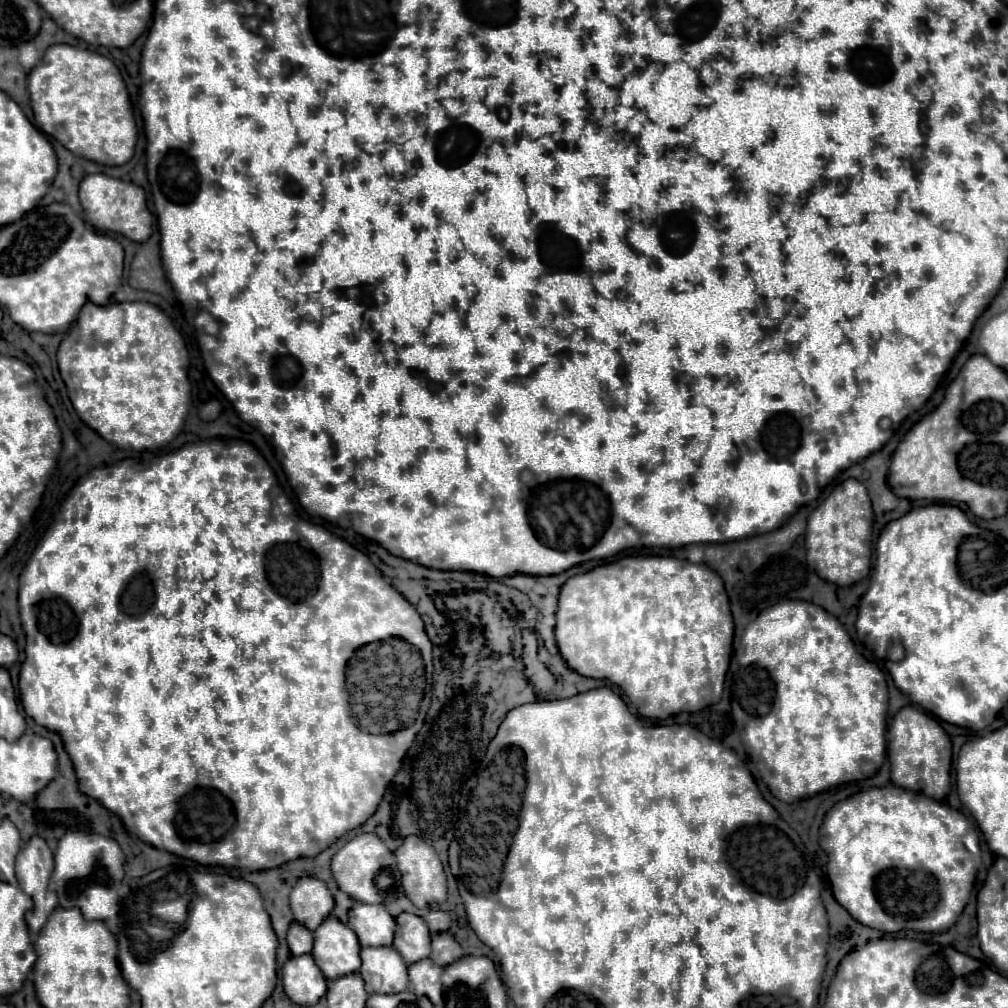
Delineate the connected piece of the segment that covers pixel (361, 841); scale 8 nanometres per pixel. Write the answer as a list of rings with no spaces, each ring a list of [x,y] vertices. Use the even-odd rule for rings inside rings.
[[[359,834],[353,840],[349,840],[333,856],[331,870],[333,870],[333,878],[335,878],[337,886],[343,892],[347,892],[353,900],[359,900],[365,904],[385,902],[387,894],[399,886],[399,878],[401,878],[393,852],[375,834]]]

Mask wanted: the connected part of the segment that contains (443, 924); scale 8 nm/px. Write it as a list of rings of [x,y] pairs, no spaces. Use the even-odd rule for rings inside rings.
[[[431,910],[431,912],[425,916],[425,922],[427,922],[431,934],[445,932],[445,930],[449,930],[449,926],[451,926],[451,918],[449,918],[449,914],[443,912],[443,910]]]

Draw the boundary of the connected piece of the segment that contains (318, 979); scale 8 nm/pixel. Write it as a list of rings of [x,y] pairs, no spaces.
[[[311,954],[303,956],[291,956],[283,964],[283,988],[285,994],[291,998],[291,1002],[299,1006],[317,1004],[319,998],[327,992],[325,976],[313,962]]]

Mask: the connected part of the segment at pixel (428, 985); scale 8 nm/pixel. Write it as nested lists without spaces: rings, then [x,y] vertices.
[[[431,958],[415,962],[409,966],[411,992],[417,996],[427,996],[433,1004],[441,1000],[441,966]]]

